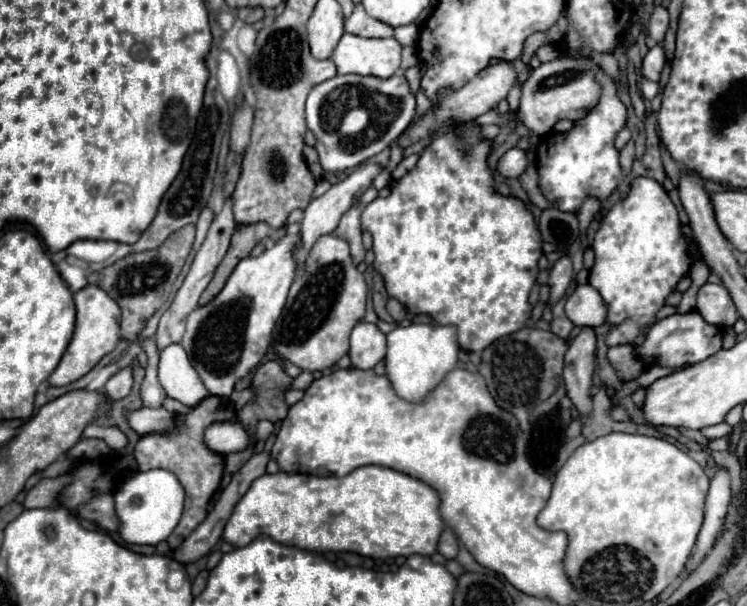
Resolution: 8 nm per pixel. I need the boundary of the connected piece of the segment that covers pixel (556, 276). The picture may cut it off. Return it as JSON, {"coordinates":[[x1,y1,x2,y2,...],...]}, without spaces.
{"coordinates":[[565,255,549,271,549,287,551,287,549,301,547,301,549,307,553,307,565,295,571,279,573,279,573,265,571,265,571,259]]}

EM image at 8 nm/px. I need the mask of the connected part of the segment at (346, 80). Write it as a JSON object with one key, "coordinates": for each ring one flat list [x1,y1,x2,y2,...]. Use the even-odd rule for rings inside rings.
{"coordinates":[[403,73,387,79,337,75,319,83,307,97,307,127,315,133,315,149,323,171,345,171,391,145,415,117,415,95]]}

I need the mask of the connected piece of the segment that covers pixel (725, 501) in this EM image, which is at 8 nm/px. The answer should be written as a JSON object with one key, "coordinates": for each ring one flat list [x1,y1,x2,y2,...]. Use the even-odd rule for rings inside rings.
{"coordinates":[[717,469,709,493,707,493,707,505,705,505,705,521,697,537,697,547,695,553,691,555,691,563,701,563,705,555,711,551,715,545,715,539,723,527,725,513,729,507,731,499,731,483,729,483,729,473,725,469]]}

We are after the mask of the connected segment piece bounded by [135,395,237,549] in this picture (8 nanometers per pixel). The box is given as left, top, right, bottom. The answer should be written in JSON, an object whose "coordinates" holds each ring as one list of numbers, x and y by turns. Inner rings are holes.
{"coordinates":[[209,395,199,405,195,405,189,413,179,413,175,417,173,431,143,435,141,441,135,447,135,459,139,463,139,471,151,471,151,469,159,469,159,467,167,469,167,471,177,475,177,479,181,481,181,485,185,489,183,517,167,539,171,549,177,549,181,545,181,541,185,541,185,537,189,537,189,533,207,517,207,503,215,495,215,491,219,489,219,483,221,483,221,477,223,477,225,457,211,451,205,445,203,433,213,423,233,421,235,413,237,413,235,403,229,397]]}

